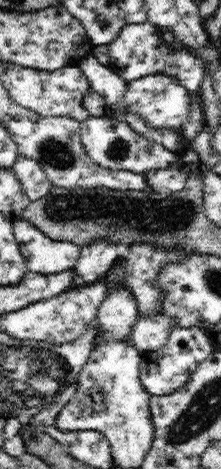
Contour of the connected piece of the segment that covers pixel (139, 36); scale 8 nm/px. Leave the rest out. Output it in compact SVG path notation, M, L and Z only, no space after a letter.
M148 20L143 24L129 24L121 29L117 38L108 44L109 64L126 83L131 80L139 80L141 76L153 76L153 74L166 74L172 76L175 81L183 85L189 92L197 93L200 90L200 82L205 74L205 64L196 56L184 49L171 49L159 35L159 29Z

